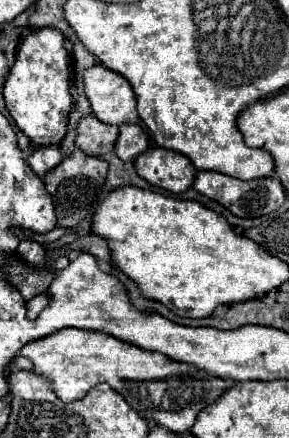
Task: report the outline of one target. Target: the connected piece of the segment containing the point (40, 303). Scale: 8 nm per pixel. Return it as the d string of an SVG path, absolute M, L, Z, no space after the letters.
M42 293L42 295L36 295L34 299L28 301L28 317L30 319L36 319L38 313L48 305L48 297Z

